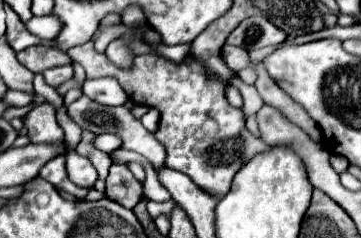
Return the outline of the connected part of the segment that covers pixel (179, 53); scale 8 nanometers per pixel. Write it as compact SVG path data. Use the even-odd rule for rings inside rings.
M160 44L158 46L152 47L158 54L175 62L181 62L184 60L189 55L191 49L190 44L182 44L176 46Z

